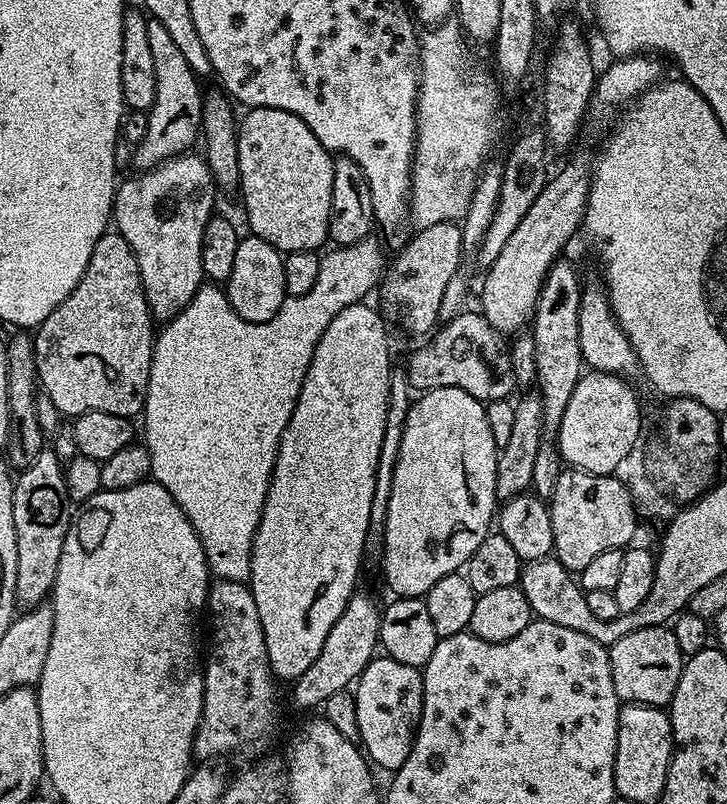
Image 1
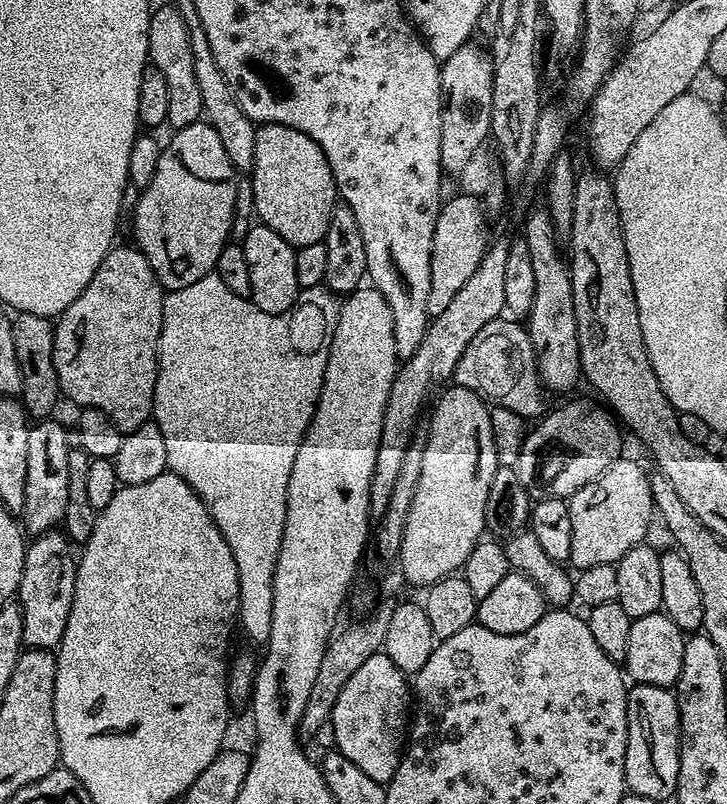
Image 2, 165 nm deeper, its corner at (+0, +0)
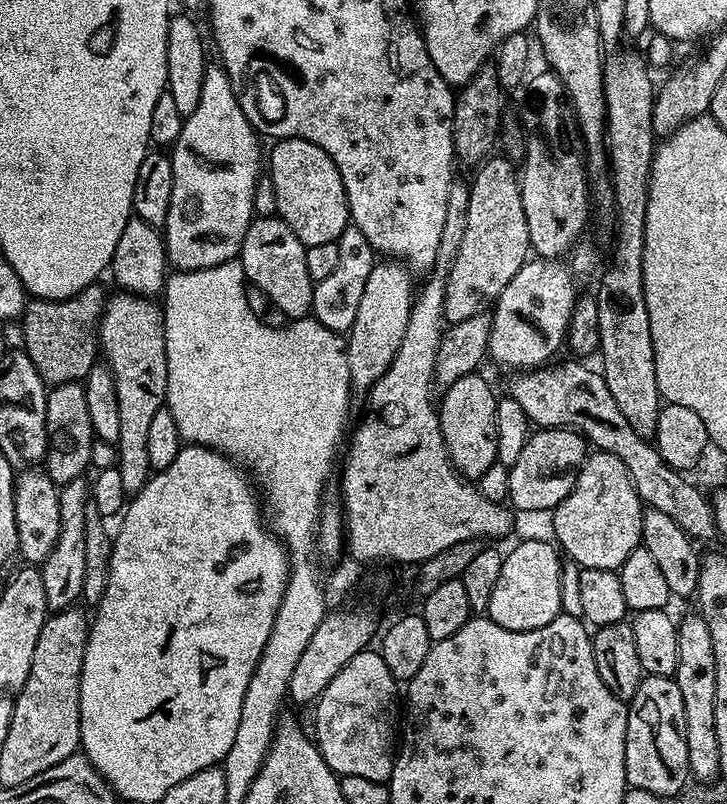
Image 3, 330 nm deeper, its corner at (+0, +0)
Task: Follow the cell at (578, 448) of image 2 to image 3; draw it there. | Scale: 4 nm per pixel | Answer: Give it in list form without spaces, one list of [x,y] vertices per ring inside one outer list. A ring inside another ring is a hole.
[[[539,429],[529,435],[521,457],[509,469],[509,505],[515,511],[551,511],[568,496],[576,484],[576,476],[587,459],[588,446],[583,436],[572,429]]]

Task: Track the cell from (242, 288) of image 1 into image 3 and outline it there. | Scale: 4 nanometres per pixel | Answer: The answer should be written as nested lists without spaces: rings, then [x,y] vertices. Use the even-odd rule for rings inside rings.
[[[279,215],[268,217],[256,216],[246,230],[246,238],[240,247],[238,264],[244,267],[243,279],[248,284],[258,286],[266,298],[286,318],[304,318],[312,310],[312,289],[314,281],[310,278],[310,270],[306,270],[306,254],[304,243],[286,226]]]

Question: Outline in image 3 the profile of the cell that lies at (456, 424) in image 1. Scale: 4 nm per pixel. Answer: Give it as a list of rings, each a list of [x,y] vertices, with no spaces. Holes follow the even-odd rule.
[[[480,374],[463,376],[458,378],[458,382],[447,385],[444,401],[441,399],[438,404],[440,413],[440,429],[444,435],[444,445],[448,448],[448,453],[452,459],[452,464],[457,472],[469,482],[479,481],[490,466],[497,463],[496,459],[496,401],[497,393],[492,393],[492,388],[480,377]]]

